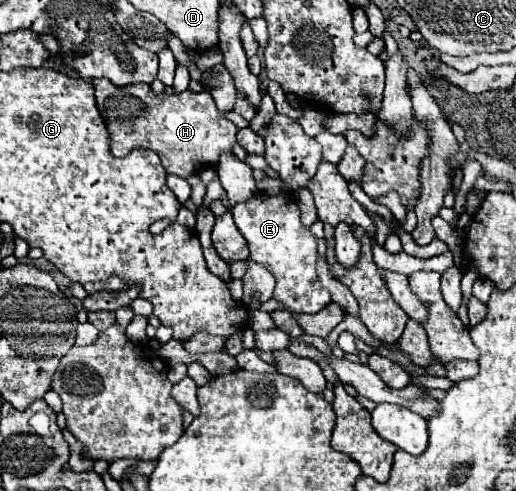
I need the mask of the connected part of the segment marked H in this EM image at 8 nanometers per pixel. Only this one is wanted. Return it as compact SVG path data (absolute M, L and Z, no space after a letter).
M90 79L90 83L96 89L96 103L98 109L102 113L102 117L106 119L108 131L112 135L112 155L114 157L124 157L128 155L132 149L136 147L144 147L144 149L152 149L154 153L158 153L166 173L174 173L180 177L188 177L192 173L200 173L202 167L210 167L216 165L220 159L222 151L232 153L232 145L236 143L236 125L224 117L218 117L216 105L212 101L212 95L208 93L192 93L192 91L184 91L184 93L160 93L154 95L150 85L138 83L138 85L126 85L126 87L116 87L112 85L112 81L108 79Z

